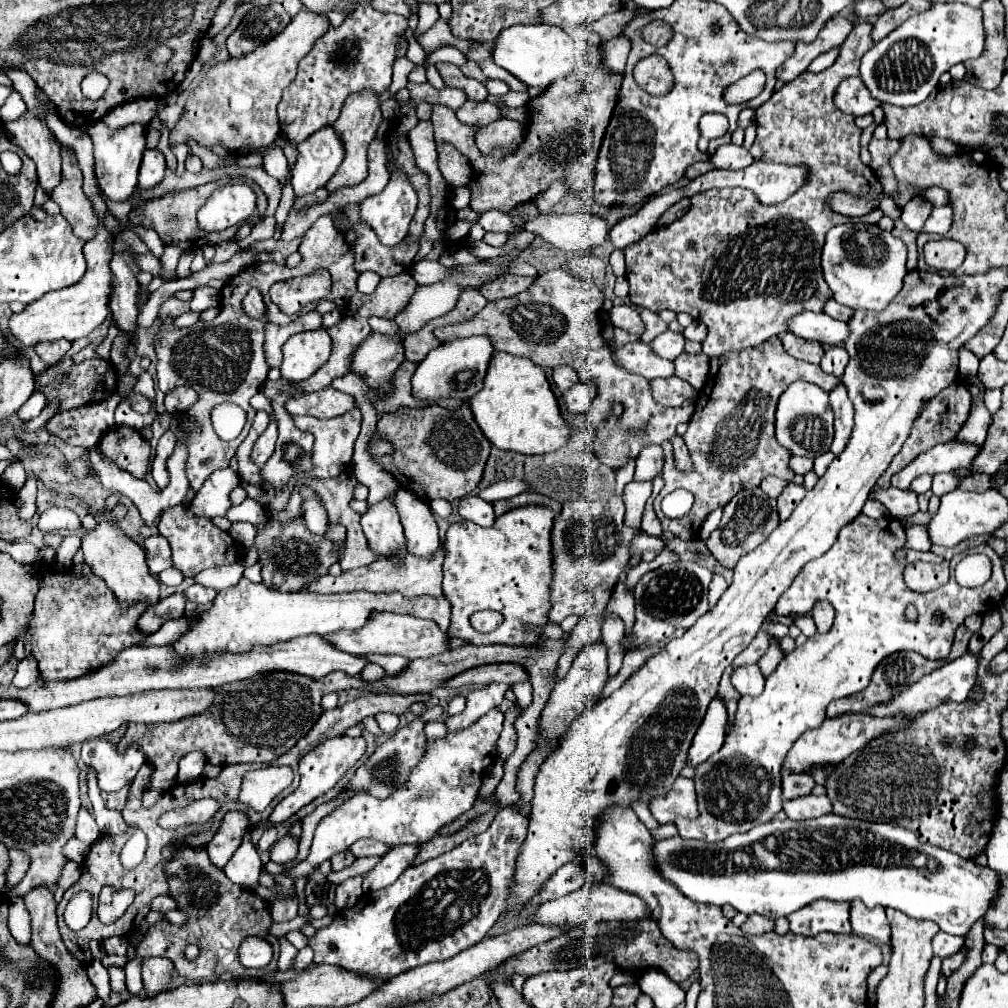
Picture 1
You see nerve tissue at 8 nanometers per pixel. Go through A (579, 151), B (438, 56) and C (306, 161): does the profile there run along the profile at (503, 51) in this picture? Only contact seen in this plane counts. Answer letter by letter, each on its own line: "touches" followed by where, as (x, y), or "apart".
A: touches (556, 79)
B: apart
C: apart

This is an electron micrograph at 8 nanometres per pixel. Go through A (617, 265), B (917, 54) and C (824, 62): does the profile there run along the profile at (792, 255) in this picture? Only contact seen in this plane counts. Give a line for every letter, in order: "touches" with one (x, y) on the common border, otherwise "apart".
A: touches (625, 262)
B: touches (861, 58)
C: touches (828, 67)

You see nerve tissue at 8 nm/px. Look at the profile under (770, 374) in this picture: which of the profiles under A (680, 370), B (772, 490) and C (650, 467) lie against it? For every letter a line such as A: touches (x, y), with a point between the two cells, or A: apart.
A: touches (707, 374)
B: touches (775, 477)
C: touches (664, 459)

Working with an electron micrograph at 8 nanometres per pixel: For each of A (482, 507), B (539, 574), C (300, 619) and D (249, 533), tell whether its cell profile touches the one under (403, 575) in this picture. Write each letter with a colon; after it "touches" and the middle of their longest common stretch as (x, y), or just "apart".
A: apart
B: touches (442, 569)
C: touches (373, 593)
D: apart

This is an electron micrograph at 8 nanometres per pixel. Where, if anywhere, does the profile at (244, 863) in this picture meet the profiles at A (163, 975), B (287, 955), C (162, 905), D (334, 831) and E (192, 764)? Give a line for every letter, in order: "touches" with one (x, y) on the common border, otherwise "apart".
A: apart
B: apart
C: apart
D: apart
E: apart

